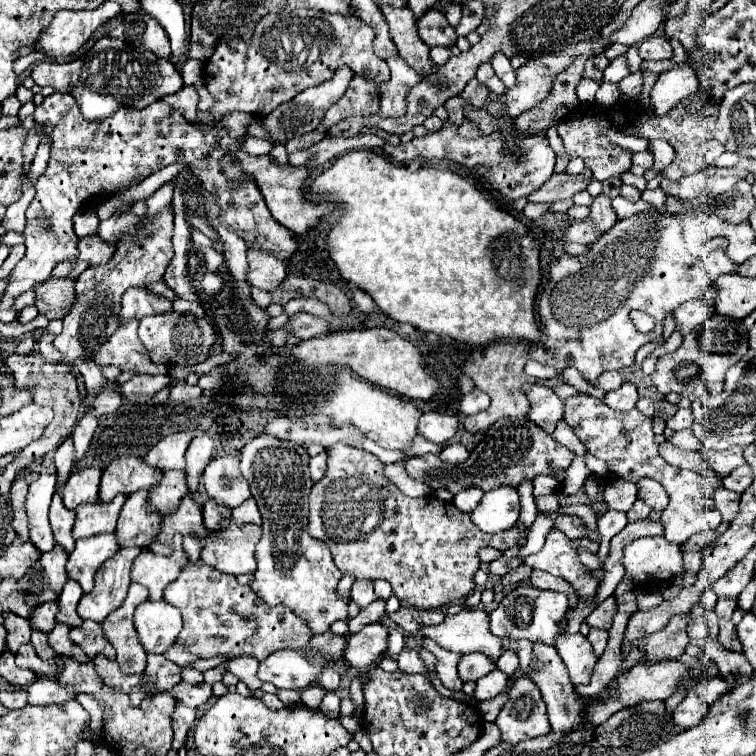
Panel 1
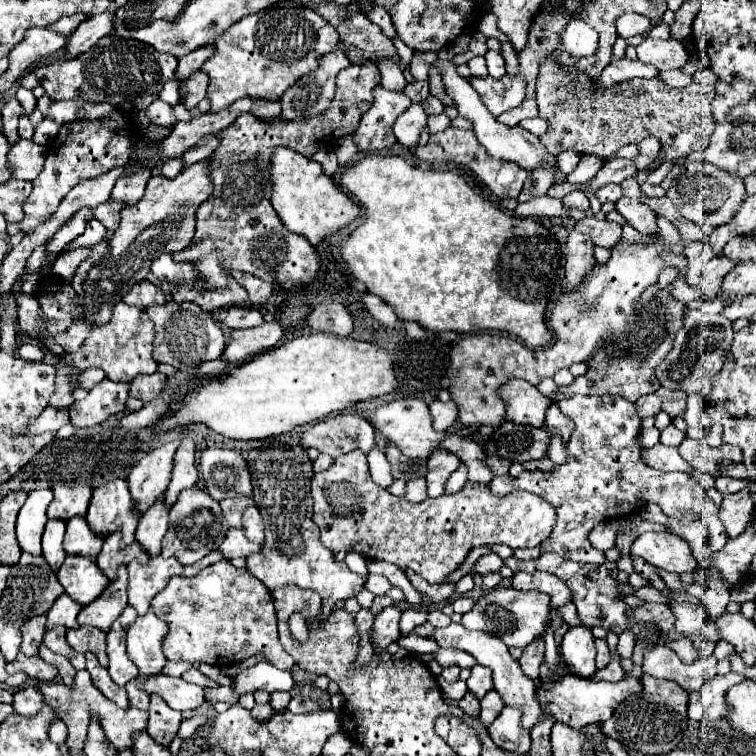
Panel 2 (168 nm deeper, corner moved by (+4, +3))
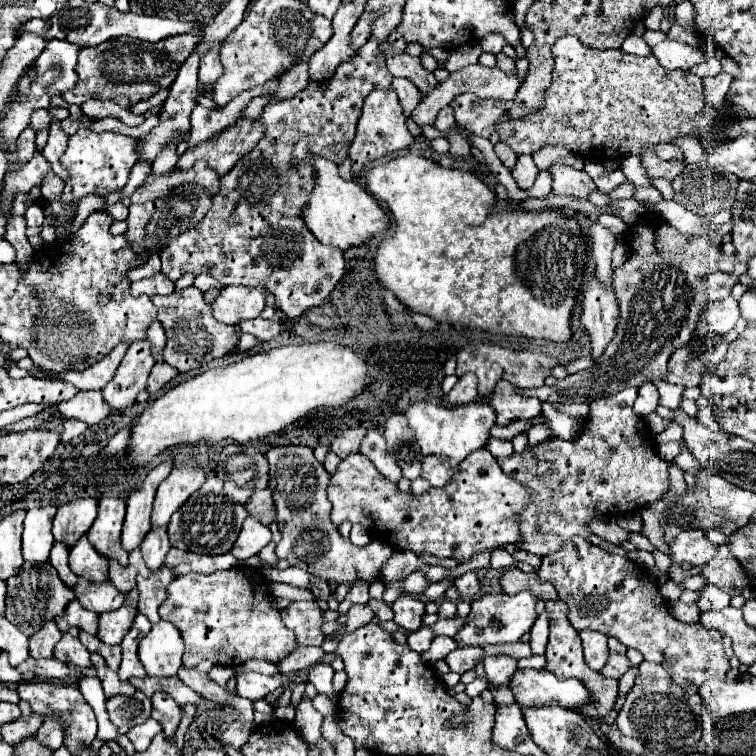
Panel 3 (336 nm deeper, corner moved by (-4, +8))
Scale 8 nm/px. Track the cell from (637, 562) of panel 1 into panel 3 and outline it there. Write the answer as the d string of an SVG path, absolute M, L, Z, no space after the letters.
M701 528L677 534L677 538L669 542L669 550L671 560L679 566L705 566L717 552Z

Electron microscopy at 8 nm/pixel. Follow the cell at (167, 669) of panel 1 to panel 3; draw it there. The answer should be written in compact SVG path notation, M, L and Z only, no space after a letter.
M137 690L133 698L113 696L107 700L107 712L117 730L125 734L129 728L143 724L151 716L151 698L147 698L141 690Z

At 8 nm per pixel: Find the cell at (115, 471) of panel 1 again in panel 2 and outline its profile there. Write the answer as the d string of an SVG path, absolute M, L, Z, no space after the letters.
M115 479L93 491L87 523L95 533L109 537L111 533L121 533L121 549L135 541L135 527L139 513L135 511L135 501L127 489L127 481Z

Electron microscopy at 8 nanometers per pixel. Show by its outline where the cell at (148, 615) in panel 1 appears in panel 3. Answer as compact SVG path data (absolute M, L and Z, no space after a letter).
M167 620L153 624L151 632L139 642L139 660L149 676L175 676L181 668L181 656L181 634Z

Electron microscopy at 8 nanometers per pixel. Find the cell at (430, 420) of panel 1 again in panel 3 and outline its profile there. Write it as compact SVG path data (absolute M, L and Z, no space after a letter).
M465 374L459 378L459 382L453 386L453 390L447 394L449 406L465 406L477 400L477 380L475 374Z

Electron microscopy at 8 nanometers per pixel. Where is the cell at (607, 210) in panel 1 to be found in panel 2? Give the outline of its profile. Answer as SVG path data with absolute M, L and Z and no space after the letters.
M585 217L581 221L577 221L575 229L579 233L585 233L591 237L593 245L597 247L605 247L611 249L619 239L621 239L621 227L613 225L607 219L597 219L597 217Z

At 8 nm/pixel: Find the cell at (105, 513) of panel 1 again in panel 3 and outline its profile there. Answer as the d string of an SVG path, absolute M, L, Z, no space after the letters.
M83 534L75 546L69 550L69 564L77 576L87 576L87 580L107 580L107 558L99 554L89 538Z

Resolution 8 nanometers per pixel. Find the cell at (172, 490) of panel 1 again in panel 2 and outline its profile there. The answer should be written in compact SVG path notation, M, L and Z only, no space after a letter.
M155 501L155 505L141 515L135 541L147 549L149 557L157 557L161 553L161 539L167 531L167 521L169 521L169 511L165 509L163 501Z

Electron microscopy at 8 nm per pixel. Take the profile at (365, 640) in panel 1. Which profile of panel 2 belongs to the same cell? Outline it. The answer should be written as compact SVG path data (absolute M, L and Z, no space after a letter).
M391 605L387 607L383 613L379 613L375 617L375 637L373 637L373 647L379 647L379 649L385 649L389 647L391 643L399 641L401 637L401 631L399 631L399 619L401 619L401 609L397 605Z

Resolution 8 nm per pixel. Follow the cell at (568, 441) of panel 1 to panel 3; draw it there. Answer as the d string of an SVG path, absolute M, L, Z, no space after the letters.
M555 402L553 406L555 406L557 410L569 414L569 416L575 416L575 418L583 418L583 416L587 416L587 412L589 412L589 406L587 406L587 404L559 404L559 402Z

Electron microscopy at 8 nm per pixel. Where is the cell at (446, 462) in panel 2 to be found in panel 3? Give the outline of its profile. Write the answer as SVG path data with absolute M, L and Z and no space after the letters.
M429 456L423 460L423 470L421 476L431 484L431 486L445 486L453 480L455 470L447 458L437 458L437 456Z

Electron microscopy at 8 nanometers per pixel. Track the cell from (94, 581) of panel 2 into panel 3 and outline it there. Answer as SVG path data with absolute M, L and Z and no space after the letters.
M79 576L73 590L75 590L75 598L81 602L81 606L87 610L93 610L97 614L115 610L125 600L125 594L121 594L111 580L93 582L93 580L85 580L83 576Z

